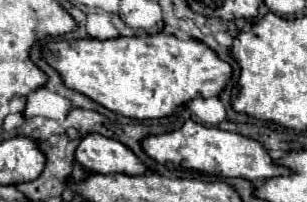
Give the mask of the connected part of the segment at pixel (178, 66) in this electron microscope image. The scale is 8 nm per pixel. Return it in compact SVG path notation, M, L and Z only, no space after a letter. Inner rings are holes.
M135 35L135 37L115 37L115 39L75 39L75 47L67 39L51 41L45 45L47 65L53 67L63 83L87 95L95 103L103 105L113 113L121 113L131 119L159 119L171 115L177 107L195 97L213 97L217 95L227 79L231 77L231 65L221 61L215 51L211 51L205 43L195 39L177 39L175 35Z

